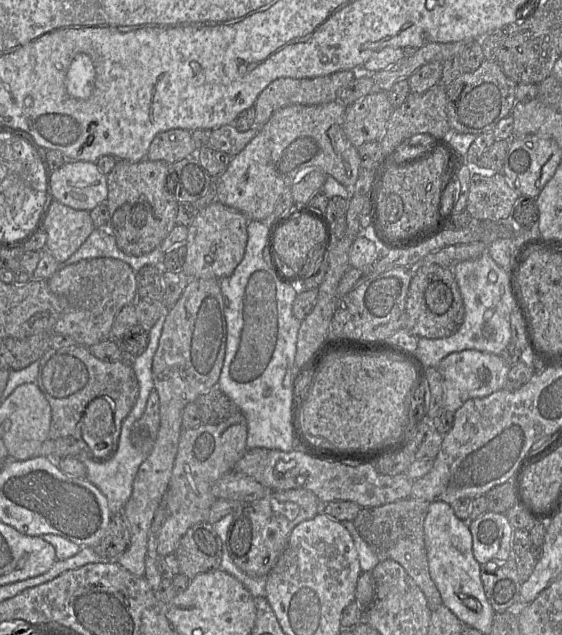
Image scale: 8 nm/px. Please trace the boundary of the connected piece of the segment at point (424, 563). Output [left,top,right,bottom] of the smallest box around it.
[353,497,443,611]

